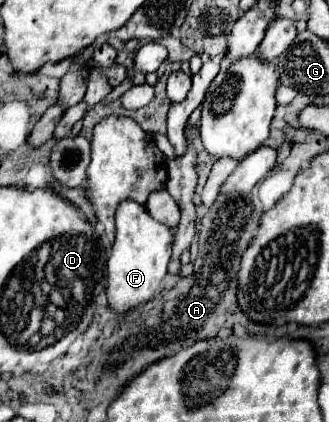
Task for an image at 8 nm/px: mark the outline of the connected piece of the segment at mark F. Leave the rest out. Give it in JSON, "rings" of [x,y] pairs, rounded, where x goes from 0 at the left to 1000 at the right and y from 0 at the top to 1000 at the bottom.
{"rings":[[[371,476],[353,505],[353,571],[322,618],[322,699],[328,727],[347,742],[383,746],[407,727],[462,713],[498,690],[498,656],[511,652],[511,618],[523,604],[523,562],[523,547],[468,524],[432,486],[407,486],[407,476]]]}

